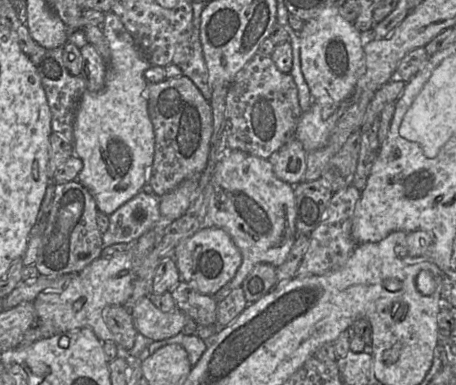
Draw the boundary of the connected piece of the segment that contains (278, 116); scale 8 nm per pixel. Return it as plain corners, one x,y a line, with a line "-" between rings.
256,53
228,88
224,117
227,147
268,159
294,138
302,113
292,75
281,72
271,56

